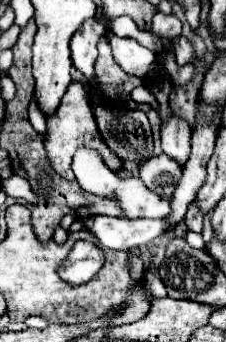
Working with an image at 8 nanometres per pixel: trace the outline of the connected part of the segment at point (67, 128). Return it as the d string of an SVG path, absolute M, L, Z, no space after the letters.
M73 81L67 89L67 93L63 95L63 101L57 109L57 113L53 117L47 119L47 135L45 135L45 149L47 149L47 155L49 155L49 161L51 161L51 167L67 181L73 181L75 175L73 175L73 169L71 169L71 159L75 155L75 151L79 147L91 147L91 149L97 149L105 161L105 165L113 171L119 171L123 167L123 161L103 143L103 137L97 129L97 123L95 123L95 117L93 117L93 111L89 107L89 101L87 101L87 93L85 93L85 87L79 83L79 81Z

